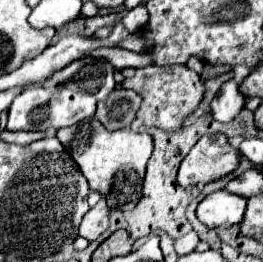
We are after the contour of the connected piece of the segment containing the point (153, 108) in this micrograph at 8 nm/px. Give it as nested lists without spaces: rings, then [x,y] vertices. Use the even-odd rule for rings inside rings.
[[[174,64],[174,66],[146,66],[138,68],[132,78],[126,78],[122,82],[122,88],[134,90],[142,96],[140,110],[136,114],[138,120],[142,120],[144,126],[154,126],[162,128],[168,132],[180,130],[182,122],[198,108],[198,104],[204,98],[204,82],[202,78],[186,68],[184,64]]]

